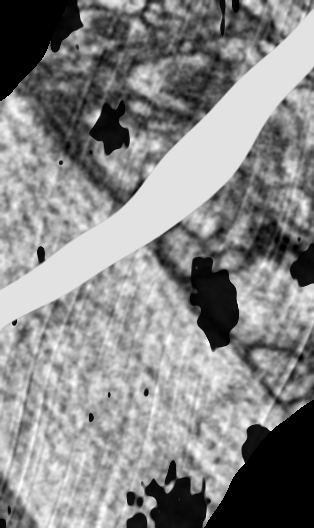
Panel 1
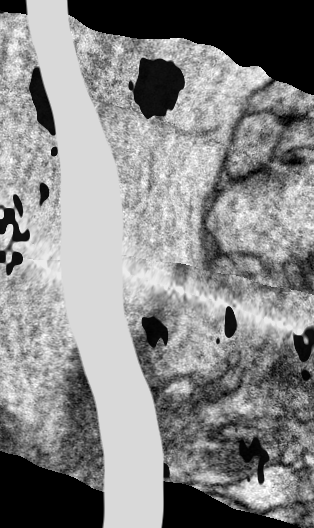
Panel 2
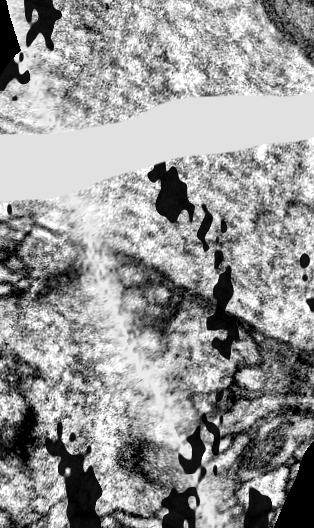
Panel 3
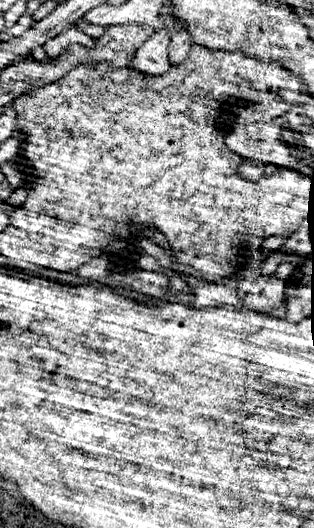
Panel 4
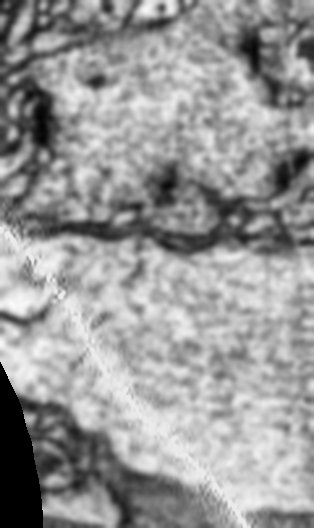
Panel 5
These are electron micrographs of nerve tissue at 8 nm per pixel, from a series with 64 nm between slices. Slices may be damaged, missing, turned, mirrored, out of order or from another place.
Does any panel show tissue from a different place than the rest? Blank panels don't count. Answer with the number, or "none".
none

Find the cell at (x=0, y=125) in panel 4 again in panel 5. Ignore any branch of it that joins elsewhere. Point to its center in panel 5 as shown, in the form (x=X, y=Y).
(x=14, y=109)

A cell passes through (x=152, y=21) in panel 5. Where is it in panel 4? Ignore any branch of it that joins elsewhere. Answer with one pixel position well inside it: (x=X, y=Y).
(x=152, y=59)

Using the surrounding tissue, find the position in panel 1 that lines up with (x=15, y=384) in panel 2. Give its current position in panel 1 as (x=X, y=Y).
(x=10, y=165)

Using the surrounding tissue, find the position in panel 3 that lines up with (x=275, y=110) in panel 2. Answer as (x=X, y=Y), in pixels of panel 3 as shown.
(x=9, y=243)

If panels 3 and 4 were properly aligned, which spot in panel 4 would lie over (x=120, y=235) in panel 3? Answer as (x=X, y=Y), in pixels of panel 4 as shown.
(x=178, y=315)

